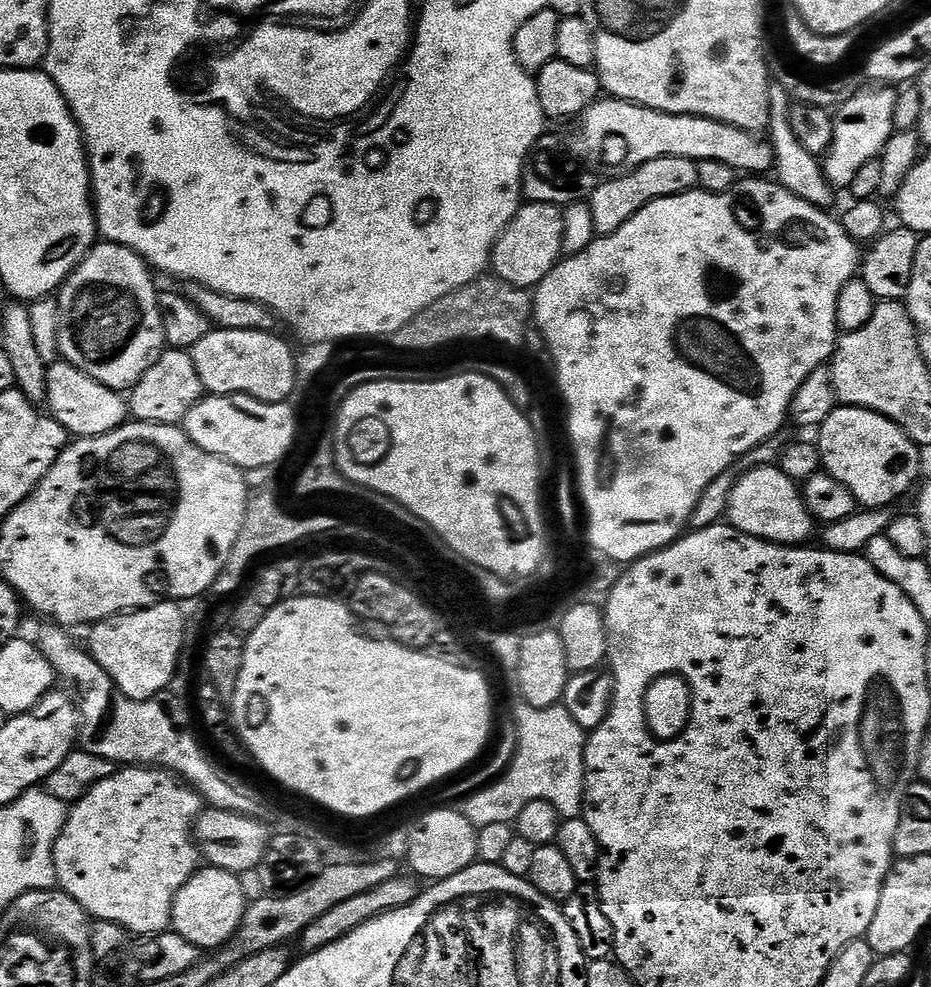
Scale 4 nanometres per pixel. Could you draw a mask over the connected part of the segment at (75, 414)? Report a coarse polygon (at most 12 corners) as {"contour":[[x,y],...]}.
{"contour":[[63,358],[48,365],[47,411],[73,437],[129,419],[117,389]]}

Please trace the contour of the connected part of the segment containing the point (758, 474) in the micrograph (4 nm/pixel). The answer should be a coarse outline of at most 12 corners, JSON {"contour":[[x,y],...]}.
{"contour":[[778,466],[743,473],[727,523],[800,546],[814,521]]}

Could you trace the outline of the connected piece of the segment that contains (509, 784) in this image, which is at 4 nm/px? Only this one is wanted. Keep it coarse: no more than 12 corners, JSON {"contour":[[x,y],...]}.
{"contour":[[520,706],[501,780],[462,811],[477,829],[526,802],[584,807],[585,729],[562,706]]}

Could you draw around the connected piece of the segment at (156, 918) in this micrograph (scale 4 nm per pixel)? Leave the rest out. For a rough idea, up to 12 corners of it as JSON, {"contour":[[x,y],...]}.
{"contour":[[124,766],[71,805],[56,883],[151,938],[201,867],[202,797]]}

